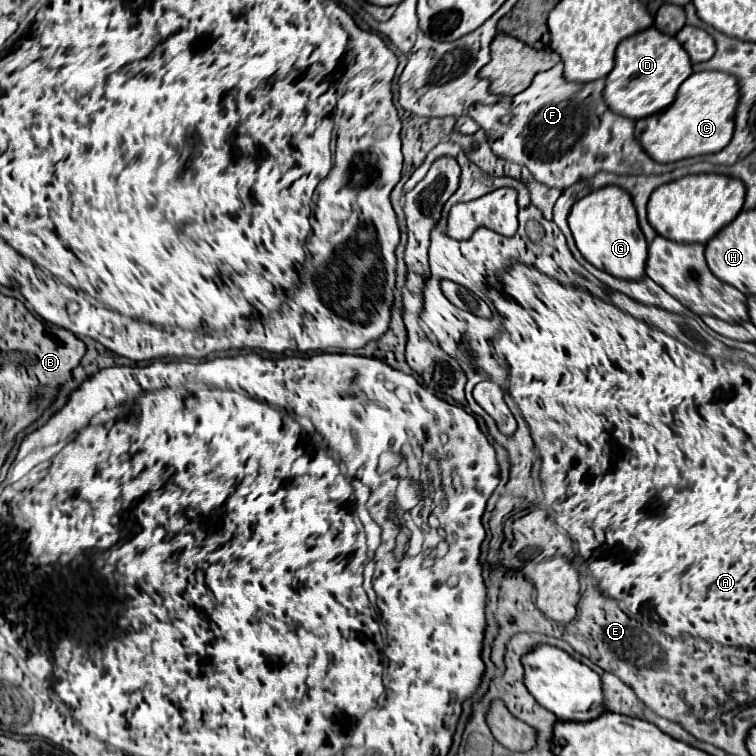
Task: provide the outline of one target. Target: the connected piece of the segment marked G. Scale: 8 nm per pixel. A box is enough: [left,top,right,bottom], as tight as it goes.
[569,187,647,279]

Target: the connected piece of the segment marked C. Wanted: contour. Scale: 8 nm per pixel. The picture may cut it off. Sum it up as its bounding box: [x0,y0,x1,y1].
[635,71,739,163]

